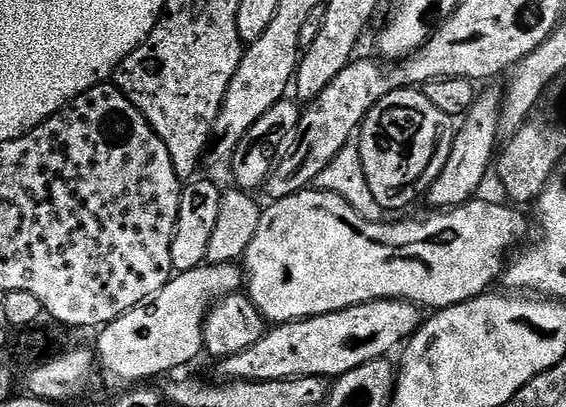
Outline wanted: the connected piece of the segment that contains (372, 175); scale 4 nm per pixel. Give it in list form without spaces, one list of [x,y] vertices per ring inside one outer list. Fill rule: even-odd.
[[[401,88],[372,106],[362,121],[356,146],[364,162],[364,178],[368,178],[368,187],[382,209],[408,207],[421,192],[423,195],[427,191],[430,167],[434,164],[435,173],[444,170],[456,131],[455,125],[450,124],[451,117],[440,114],[428,102],[425,91],[418,88]]]

